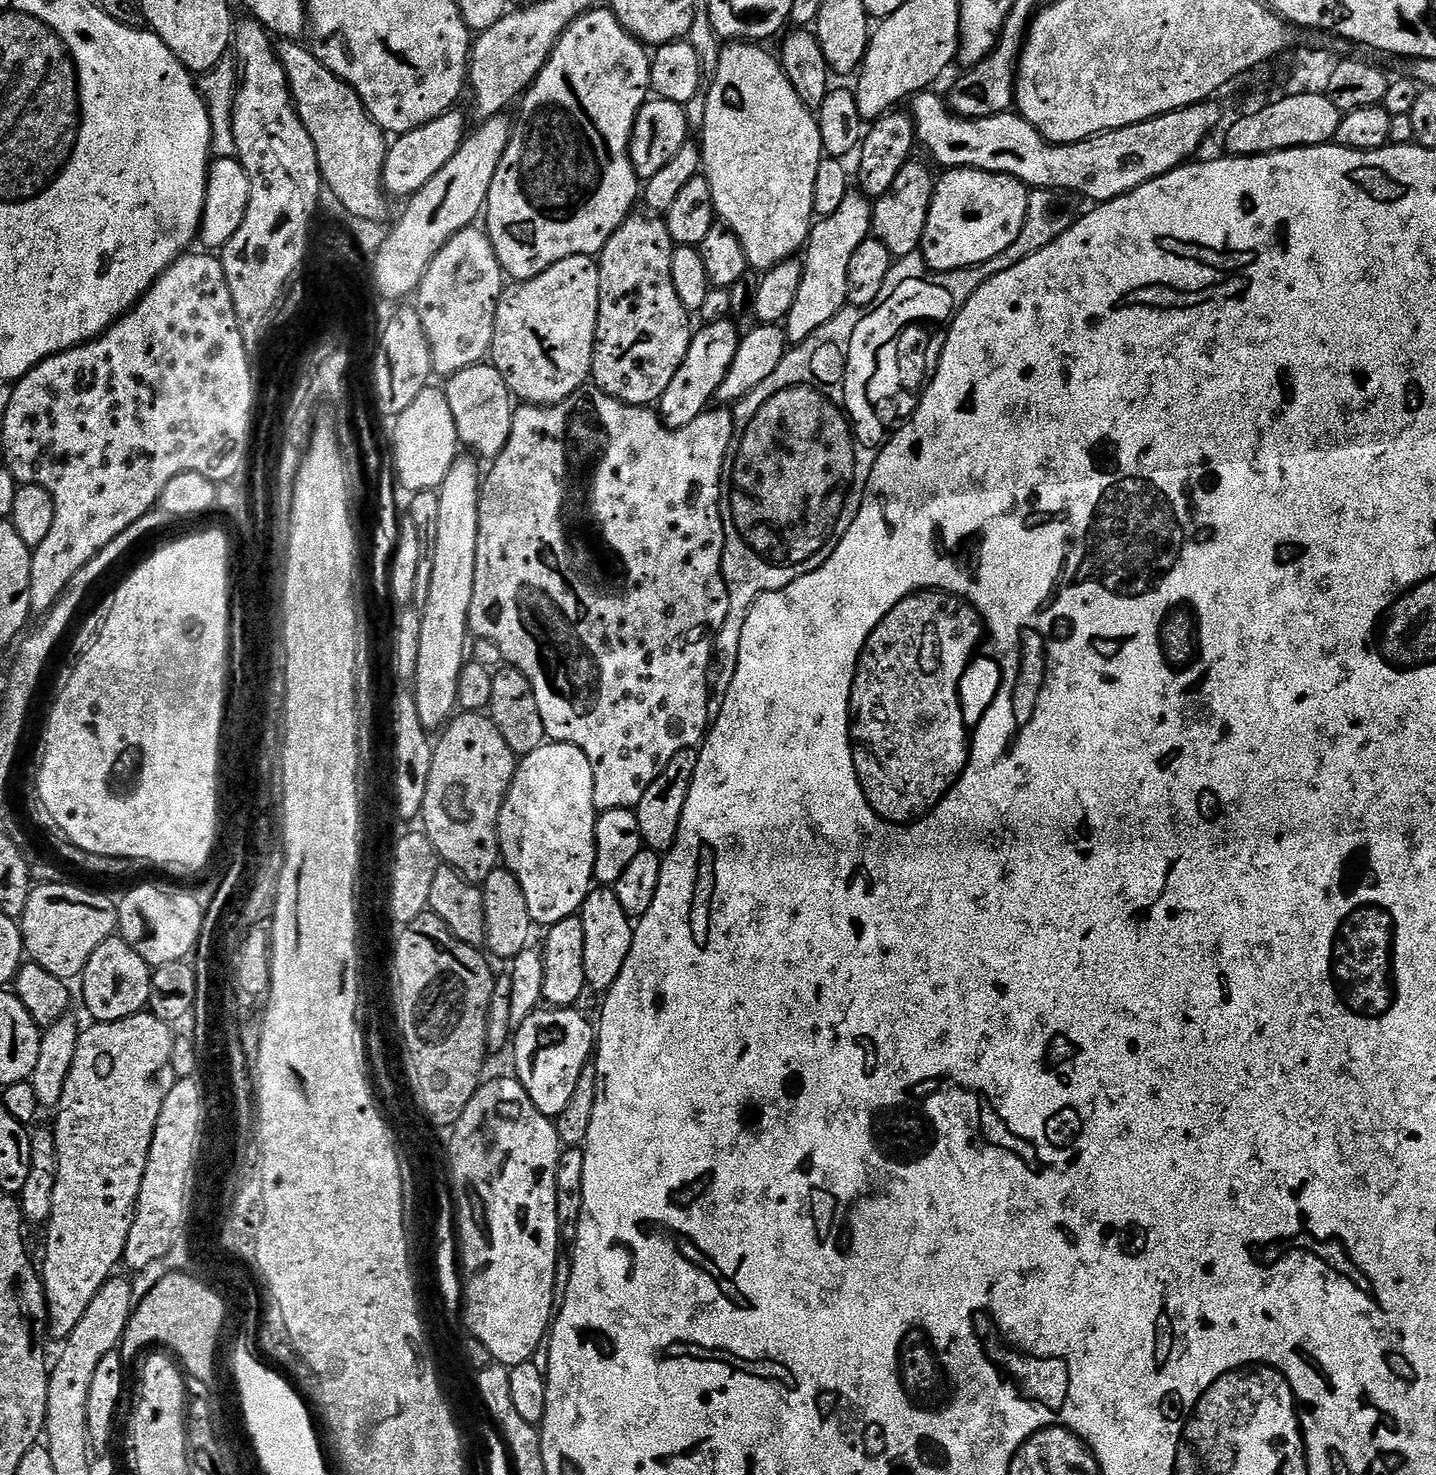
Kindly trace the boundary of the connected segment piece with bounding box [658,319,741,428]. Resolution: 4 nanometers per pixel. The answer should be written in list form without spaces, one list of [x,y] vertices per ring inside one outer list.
[[[727,319],[704,324],[701,332],[699,329],[693,335],[690,350],[682,366],[678,366],[678,374],[674,374],[670,386],[666,386],[658,401],[660,418],[667,428],[681,428],[694,422],[694,418],[698,418],[709,407],[708,399],[711,401],[715,397],[718,386],[722,386],[722,378],[726,378],[730,362],[734,362],[734,354],[738,354],[740,345],[741,333],[736,332],[732,323],[731,319]]]

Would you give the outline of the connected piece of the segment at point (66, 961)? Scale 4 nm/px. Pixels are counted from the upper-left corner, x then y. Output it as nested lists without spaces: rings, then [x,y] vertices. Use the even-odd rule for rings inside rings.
[[[70,882],[37,883],[18,923],[24,935],[24,951],[31,963],[42,966],[42,970],[50,970],[54,978],[72,982],[75,976],[76,979],[83,977],[90,954],[117,931],[118,904],[100,892],[87,892]]]

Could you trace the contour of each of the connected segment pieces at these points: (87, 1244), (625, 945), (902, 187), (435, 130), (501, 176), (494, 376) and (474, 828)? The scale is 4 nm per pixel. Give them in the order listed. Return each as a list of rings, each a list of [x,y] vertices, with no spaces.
[[[148,1010],[134,1014],[130,1018],[122,1018],[118,1022],[106,1022],[105,1024],[96,1022],[91,1025],[93,1028],[85,1027],[80,1034],[78,1050],[74,1050],[74,1066],[70,1066],[70,1074],[66,1074],[66,1086],[62,1090],[59,1108],[55,1109],[56,1128],[54,1135],[58,1146],[58,1182],[54,1186],[54,1206],[52,1207],[52,1217],[48,1219],[46,1231],[48,1231],[48,1241],[44,1244],[44,1268],[42,1264],[42,1279],[44,1282],[44,1296],[48,1299],[48,1322],[46,1332],[57,1342],[63,1342],[82,1322],[82,1314],[86,1314],[90,1302],[94,1302],[94,1294],[98,1294],[101,1286],[107,1280],[113,1279],[116,1267],[121,1267],[126,1242],[130,1238],[130,1226],[134,1226],[134,1214],[136,1213],[136,1199],[144,1188],[142,1186],[142,1174],[146,1174],[146,1162],[150,1154],[150,1146],[154,1138],[154,1130],[158,1126],[158,1114],[162,1114],[162,1102],[164,1101],[165,1089],[160,1088],[156,1079],[160,1076],[160,1071],[169,1067],[168,1059],[172,1053],[172,1042],[174,1032],[170,1024],[160,1021]]]
[[[596,886],[588,893],[586,902],[578,913],[582,922],[582,931],[586,934],[586,982],[591,991],[607,994],[618,982],[622,966],[630,954],[634,920],[622,910],[615,891],[608,886]]]
[[[909,162],[898,170],[898,178],[890,182],[890,190],[882,194],[872,206],[871,235],[886,250],[890,250],[893,258],[915,256],[921,251],[926,230],[926,218],[930,214],[932,195],[936,189],[936,180],[932,172],[924,164]]]
[[[460,110],[444,112],[414,130],[399,133],[388,145],[384,163],[385,193],[389,197],[410,198],[415,192],[422,190],[426,182],[430,182],[430,178],[434,178],[434,174],[438,174],[438,170],[442,170],[442,166],[446,166],[446,162],[454,158],[454,154],[458,154],[465,135],[464,116]]]
[[[595,8],[587,12],[586,15],[582,15],[575,22],[571,24],[563,32],[562,38],[558,38],[558,42],[554,46],[554,50],[550,54],[550,58],[546,62],[546,66],[542,66],[542,70],[536,76],[536,80],[533,84],[527,88],[522,99],[519,101],[518,109],[520,108],[520,113],[517,114],[516,120],[514,116],[514,123],[511,125],[512,136],[508,140],[508,145],[504,151],[504,157],[498,162],[498,170],[494,174],[494,182],[490,182],[490,194],[488,195],[488,203],[486,205],[486,220],[488,216],[488,224],[486,223],[486,231],[488,237],[492,240],[492,245],[496,251],[496,257],[498,262],[504,268],[505,277],[511,278],[513,281],[519,282],[521,280],[529,280],[534,278],[538,274],[542,274],[550,266],[554,266],[554,262],[562,262],[562,258],[570,258],[571,256],[591,256],[595,257],[600,251],[606,246],[606,242],[610,242],[610,238],[614,234],[614,230],[618,230],[618,226],[622,226],[622,222],[627,216],[633,215],[634,209],[632,208],[642,196],[642,181],[639,176],[637,176],[634,166],[630,162],[628,157],[628,140],[632,137],[632,131],[634,130],[634,122],[636,121],[637,114],[640,113],[640,107],[649,99],[650,89],[652,87],[652,56],[650,55],[649,49],[645,45],[641,44],[640,41],[635,40],[632,35],[620,23],[617,22],[617,18],[611,12],[611,9]]]
[[[481,362],[466,366],[466,370],[458,370],[458,374],[447,377],[445,384],[448,385],[443,385],[442,390],[446,394],[446,402],[450,402],[450,414],[454,414],[454,426],[461,445],[477,457],[485,456],[485,461],[495,460],[510,438],[514,411],[514,397],[506,378],[502,378],[495,364]]]
[[[464,712],[457,715],[439,736],[440,741],[437,739],[432,749],[430,782],[426,782],[422,831],[430,838],[436,855],[447,867],[455,868],[470,881],[483,882],[502,860],[500,811],[512,785],[518,758],[510,750],[510,746],[506,746],[492,719],[479,712]]]

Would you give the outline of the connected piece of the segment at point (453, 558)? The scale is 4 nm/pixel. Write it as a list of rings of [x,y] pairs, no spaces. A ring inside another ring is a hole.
[[[457,455],[450,466],[450,474],[441,482],[438,489],[438,538],[436,547],[431,549],[432,573],[430,574],[430,598],[422,606],[421,646],[418,651],[417,672],[414,677],[414,695],[418,706],[418,718],[422,726],[429,730],[440,730],[453,719],[458,705],[458,678],[466,663],[464,643],[470,640],[468,611],[470,598],[474,598],[474,574],[478,558],[478,506],[480,505],[480,489],[482,487],[482,468],[471,455]]]

